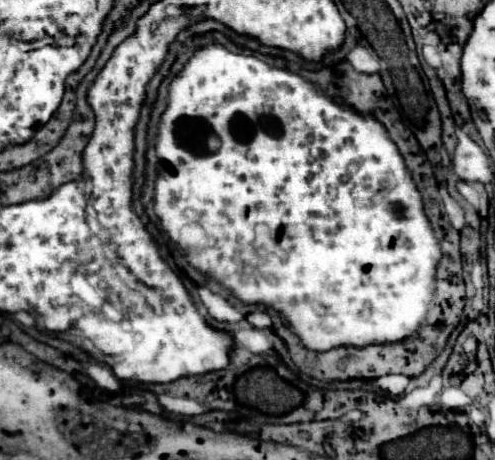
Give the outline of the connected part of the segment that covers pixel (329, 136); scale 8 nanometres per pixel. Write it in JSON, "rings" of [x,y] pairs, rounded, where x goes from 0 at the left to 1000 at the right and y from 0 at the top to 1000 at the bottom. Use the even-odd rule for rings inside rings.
{"rings":[[[422,96],[414,104],[402,104],[394,122],[374,139],[370,157],[349,170],[341,187],[341,235],[325,252],[325,278],[313,322],[325,343],[325,374],[313,396],[313,461],[325,474],[329,500],[370,543],[386,578],[442,609],[495,661],[547,665],[568,687],[576,687],[576,696],[600,722],[616,757],[653,765],[677,752],[778,748],[778,743],[814,739],[818,730],[834,730],[834,722],[842,722],[875,652],[875,591],[883,565],[891,565],[891,535],[883,530],[883,517],[867,496],[867,478],[859,478],[859,465],[851,461],[851,426],[838,400],[830,396],[830,383],[818,365],[818,352],[802,317],[786,304],[778,278],[770,278],[770,270],[762,270],[754,252],[729,252],[713,243],[713,235],[697,230],[693,217],[665,213],[661,204],[640,196],[628,178],[612,174],[604,161],[547,148],[511,122],[487,122],[463,113],[446,96]],[[370,257],[398,257],[398,261],[410,257],[442,296],[446,304],[442,326],[430,335],[394,339],[386,326],[370,322],[358,300],[358,270]],[[774,413],[790,413],[790,417],[770,439],[758,439],[754,430]]]}

